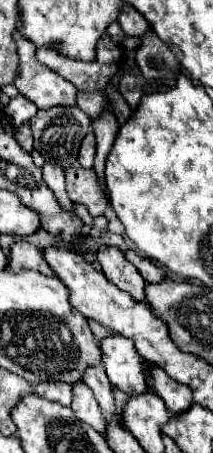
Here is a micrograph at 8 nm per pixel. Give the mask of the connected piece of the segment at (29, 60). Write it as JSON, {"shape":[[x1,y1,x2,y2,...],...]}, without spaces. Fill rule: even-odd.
{"shape":[[16,34,16,46,20,56,20,78,16,80,16,88,20,94,38,108,76,106,76,86,40,64,34,56,36,46,24,36]]}

